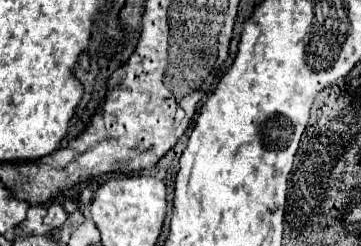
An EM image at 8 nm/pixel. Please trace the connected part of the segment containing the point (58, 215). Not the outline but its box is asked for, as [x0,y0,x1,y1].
[44,203,68,227]

